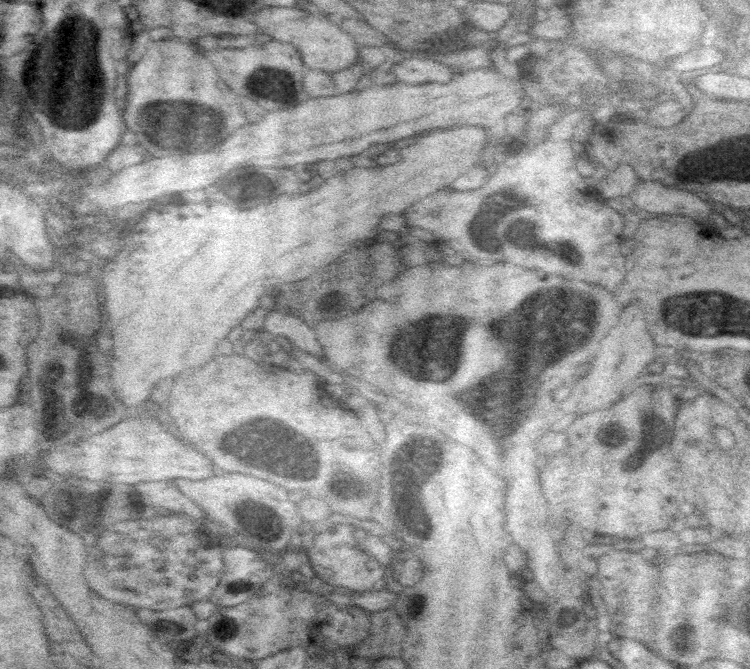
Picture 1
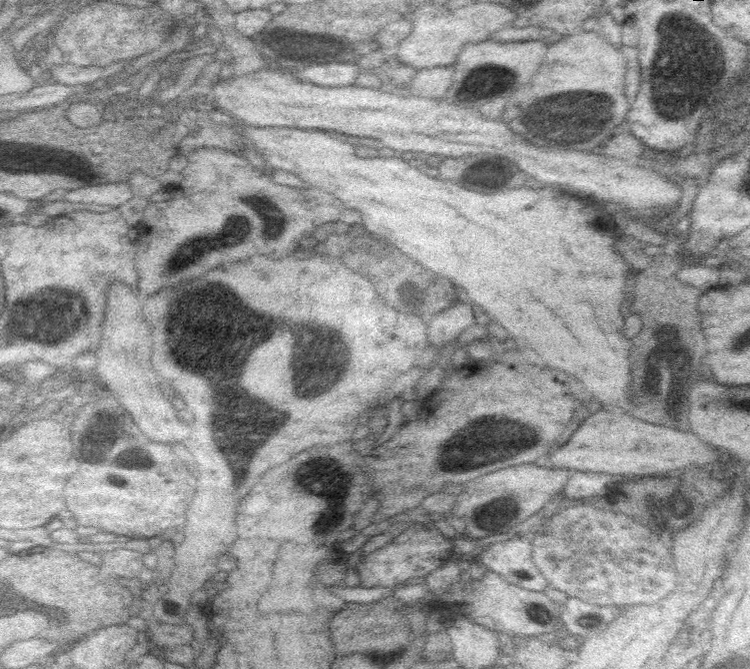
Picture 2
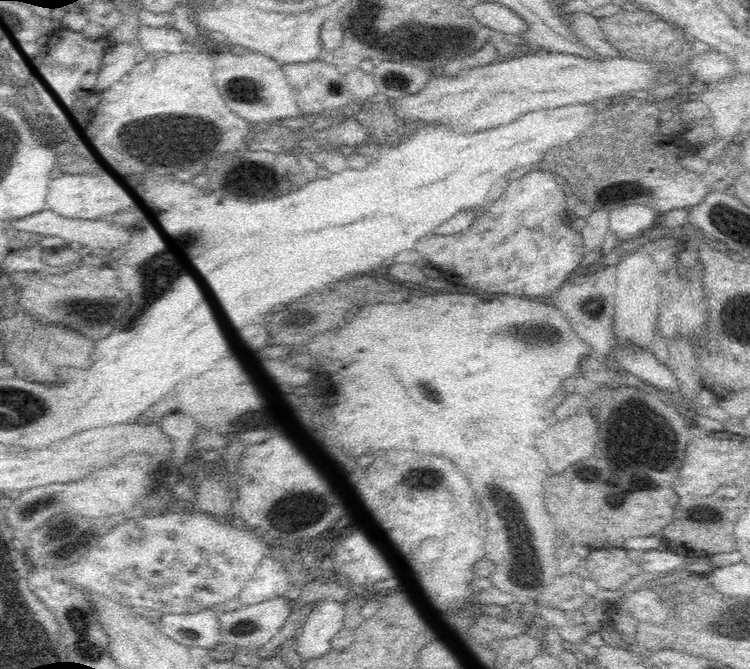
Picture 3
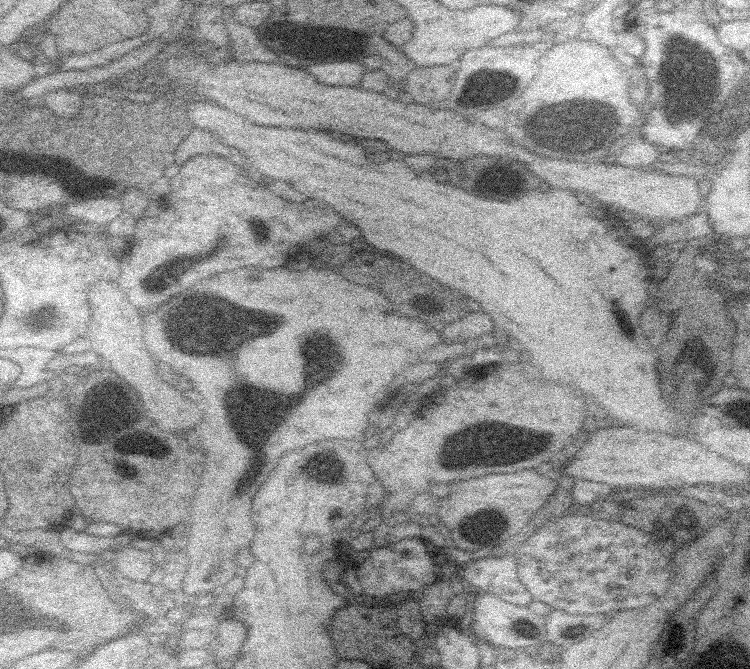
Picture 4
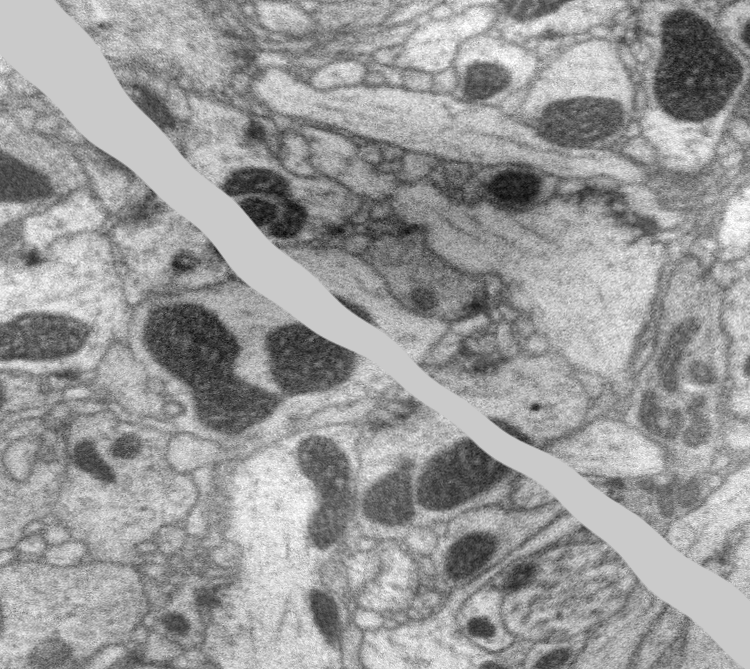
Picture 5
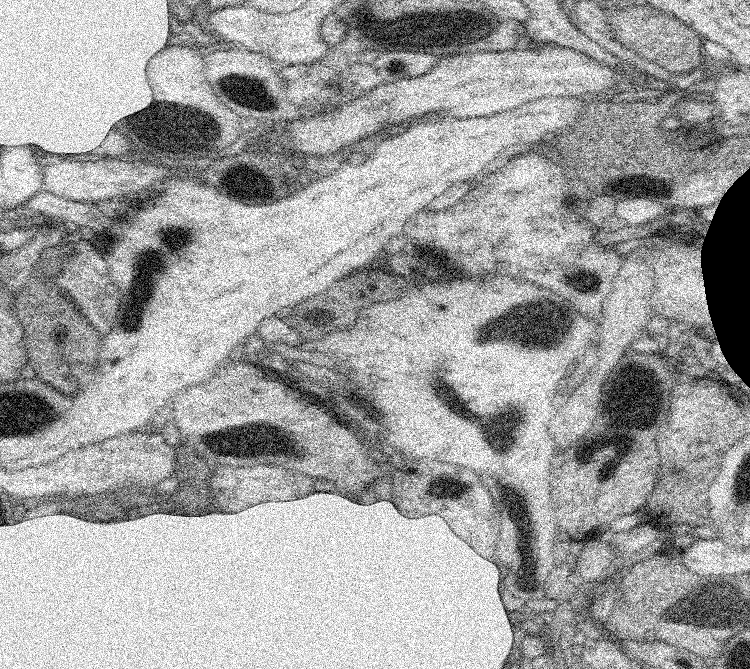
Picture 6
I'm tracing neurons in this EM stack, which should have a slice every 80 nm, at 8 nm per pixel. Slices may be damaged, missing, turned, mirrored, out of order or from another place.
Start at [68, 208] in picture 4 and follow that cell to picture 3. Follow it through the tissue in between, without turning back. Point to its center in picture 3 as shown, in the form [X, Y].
[625, 222]

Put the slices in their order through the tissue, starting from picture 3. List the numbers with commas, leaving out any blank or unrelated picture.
3, 6, 4, 2, 1, 5

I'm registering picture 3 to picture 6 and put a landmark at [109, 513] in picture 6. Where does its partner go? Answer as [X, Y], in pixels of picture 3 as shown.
[104, 502]

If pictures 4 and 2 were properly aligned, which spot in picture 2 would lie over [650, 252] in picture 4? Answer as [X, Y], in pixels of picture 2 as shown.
[632, 246]

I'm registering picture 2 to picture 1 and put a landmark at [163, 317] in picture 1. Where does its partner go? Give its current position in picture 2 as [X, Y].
[565, 308]

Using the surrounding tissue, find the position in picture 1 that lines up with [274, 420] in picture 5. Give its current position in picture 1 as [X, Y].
[463, 412]

